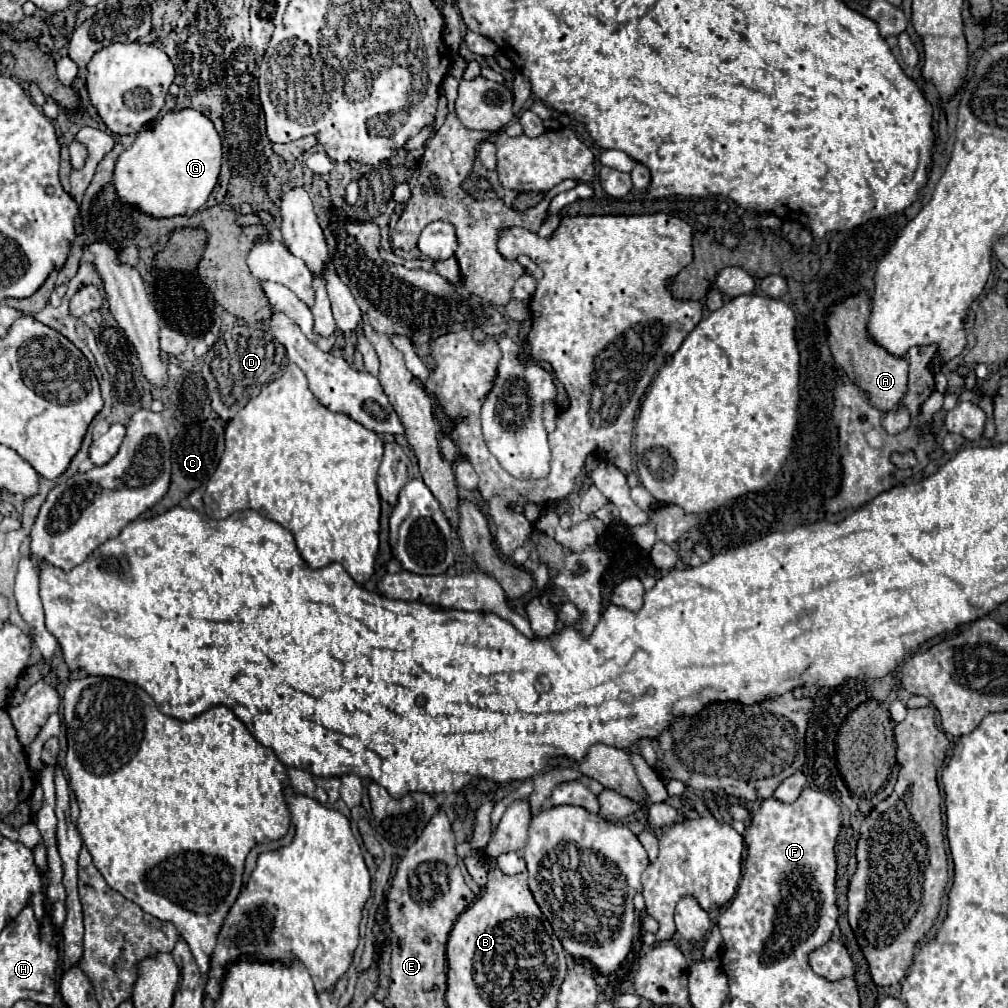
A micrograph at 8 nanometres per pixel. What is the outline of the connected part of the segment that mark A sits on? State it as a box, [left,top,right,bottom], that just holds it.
[827,293,907,411]

